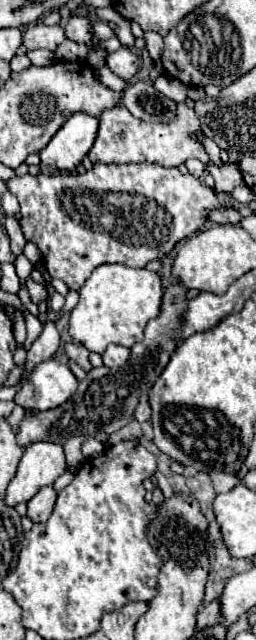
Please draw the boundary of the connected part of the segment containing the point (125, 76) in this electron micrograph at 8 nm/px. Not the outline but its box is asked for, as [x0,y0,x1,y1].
[107,47,139,81]

